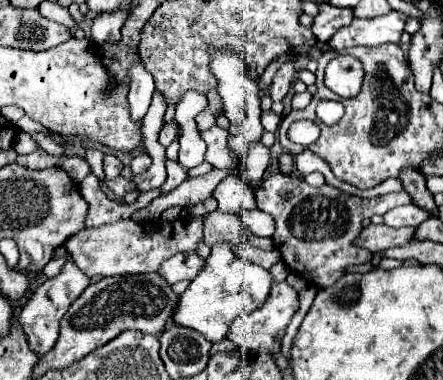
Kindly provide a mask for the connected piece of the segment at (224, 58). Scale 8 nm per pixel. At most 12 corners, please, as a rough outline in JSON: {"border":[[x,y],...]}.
{"border":[[215,53],[229,127],[229,149],[241,159],[261,141],[257,81],[243,59]]}

